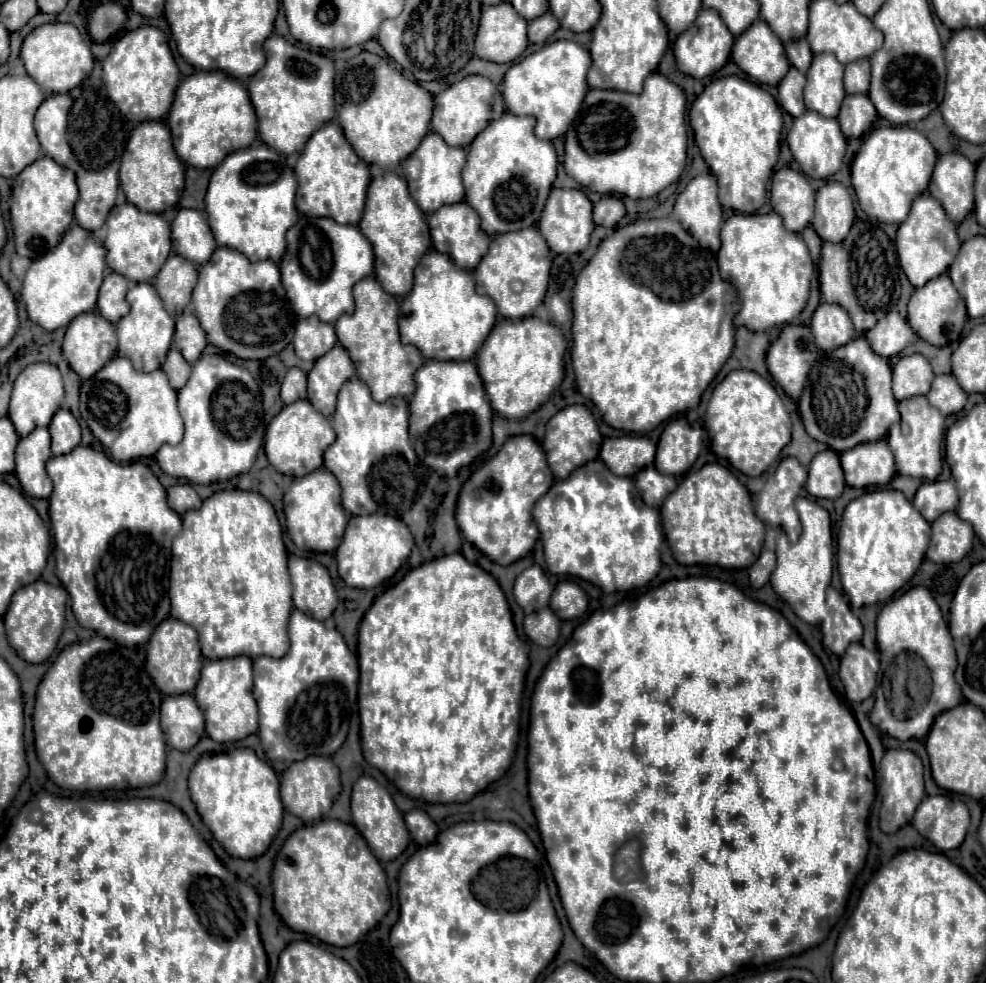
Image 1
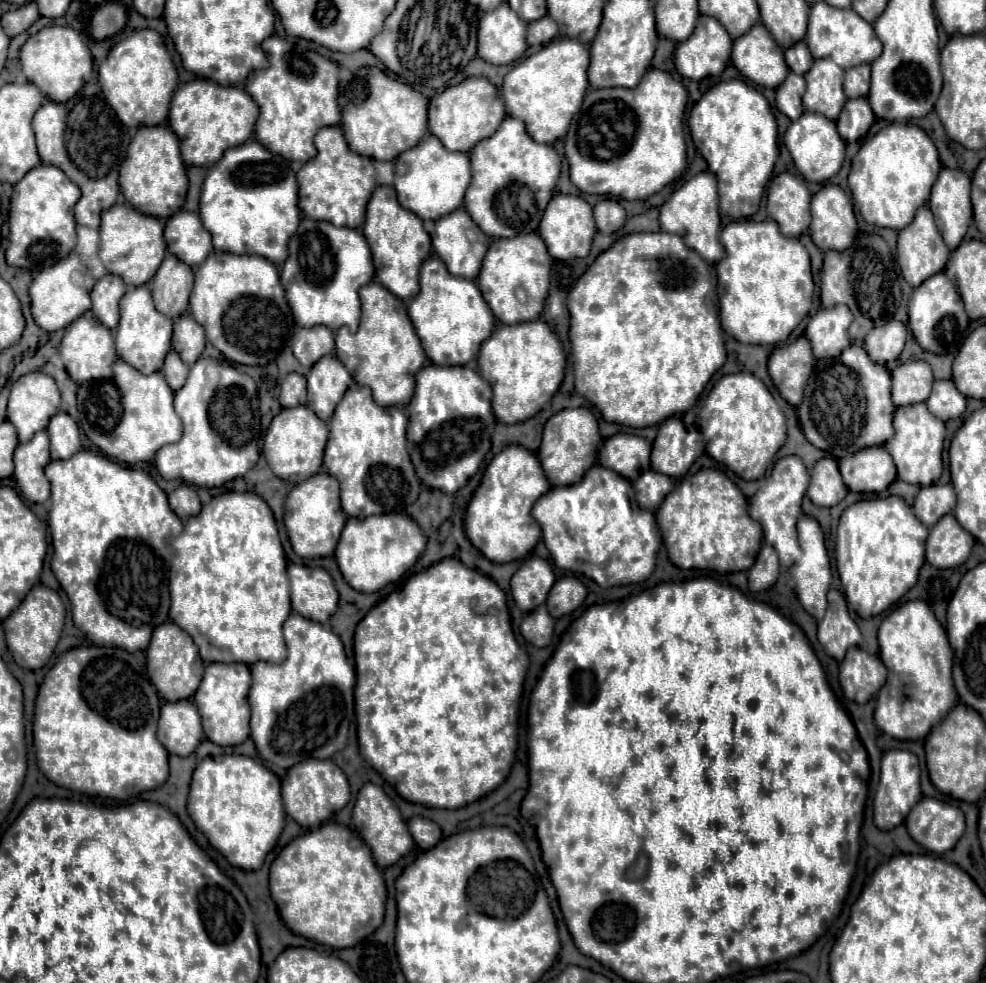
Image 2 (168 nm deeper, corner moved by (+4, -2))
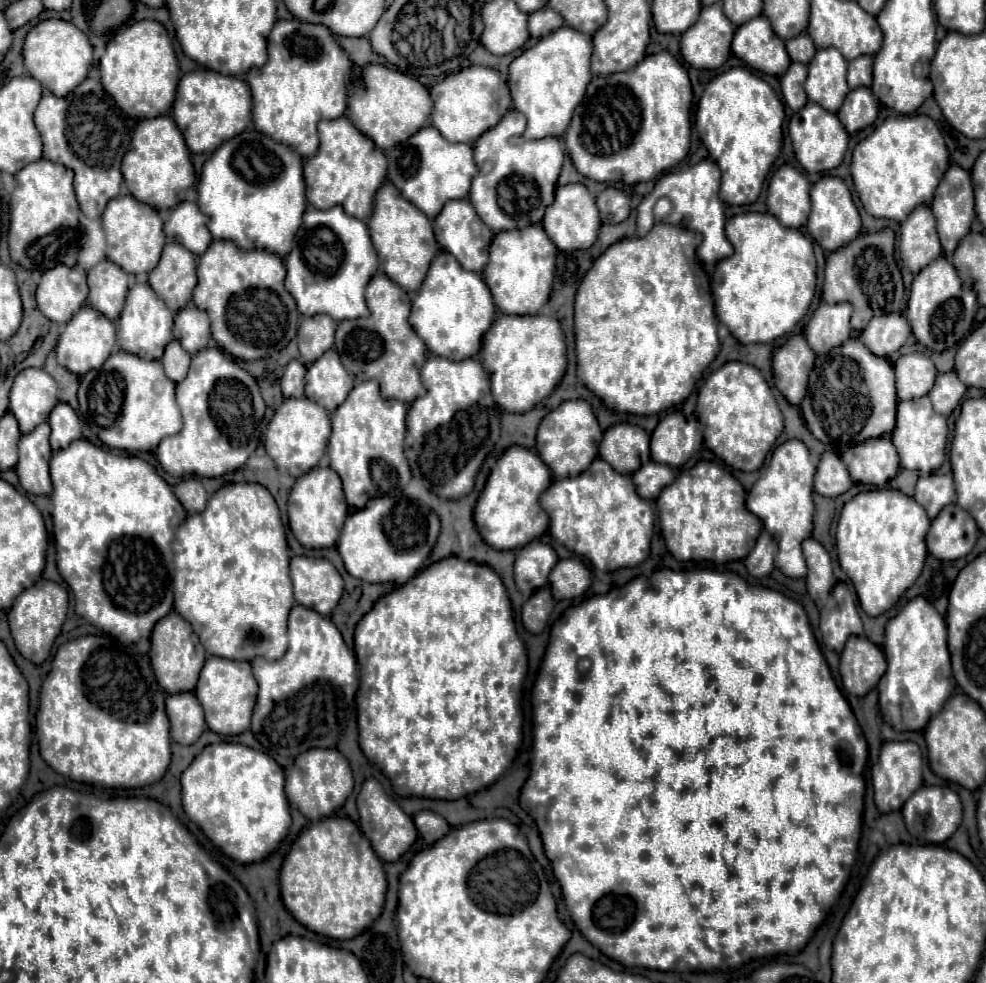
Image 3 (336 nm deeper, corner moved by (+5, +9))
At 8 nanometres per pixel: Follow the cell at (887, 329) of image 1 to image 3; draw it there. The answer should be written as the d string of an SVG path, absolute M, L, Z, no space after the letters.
M887 314L871 318L867 328L861 332L861 342L875 352L875 356L889 356L897 352L911 336L911 326L901 314Z

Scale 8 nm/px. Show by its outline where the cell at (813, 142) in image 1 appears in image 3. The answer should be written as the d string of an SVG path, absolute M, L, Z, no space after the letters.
M807 102L789 122L789 136L793 140L793 148L795 148L795 156L799 160L799 164L809 172L827 172L837 168L843 162L843 156L847 152L847 144L849 144L849 134L843 128L841 120L837 118L837 114L823 110L819 104L815 102Z

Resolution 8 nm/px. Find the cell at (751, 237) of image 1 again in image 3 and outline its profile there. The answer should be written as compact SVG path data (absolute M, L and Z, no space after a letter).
M759 212L733 216L725 226L725 234L733 244L735 254L717 264L711 282L719 322L725 324L741 344L767 344L777 338L783 338L807 314L815 294L817 264L811 242L799 230L781 226L775 216Z

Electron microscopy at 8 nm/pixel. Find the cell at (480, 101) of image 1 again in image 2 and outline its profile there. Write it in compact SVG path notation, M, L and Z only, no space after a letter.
M468 77L462 83L448 87L446 91L432 97L428 115L430 115L430 121L428 121L430 133L436 135L448 151L466 153L480 139L486 139L496 131L496 127L506 117L506 109L504 109L504 99L500 91L486 77Z

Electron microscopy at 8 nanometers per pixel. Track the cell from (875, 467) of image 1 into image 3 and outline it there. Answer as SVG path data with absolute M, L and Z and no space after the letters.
M889 436L867 440L841 454L851 478L869 486L885 486L899 472L899 454Z

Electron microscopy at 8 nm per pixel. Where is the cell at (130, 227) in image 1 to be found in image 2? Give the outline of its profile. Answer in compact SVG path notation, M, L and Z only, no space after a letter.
M112 205L102 215L100 251L98 251L100 261L110 273L120 275L126 285L144 285L152 279L152 275L158 271L164 259L166 243L162 231L164 225L156 217L142 215L132 205Z

